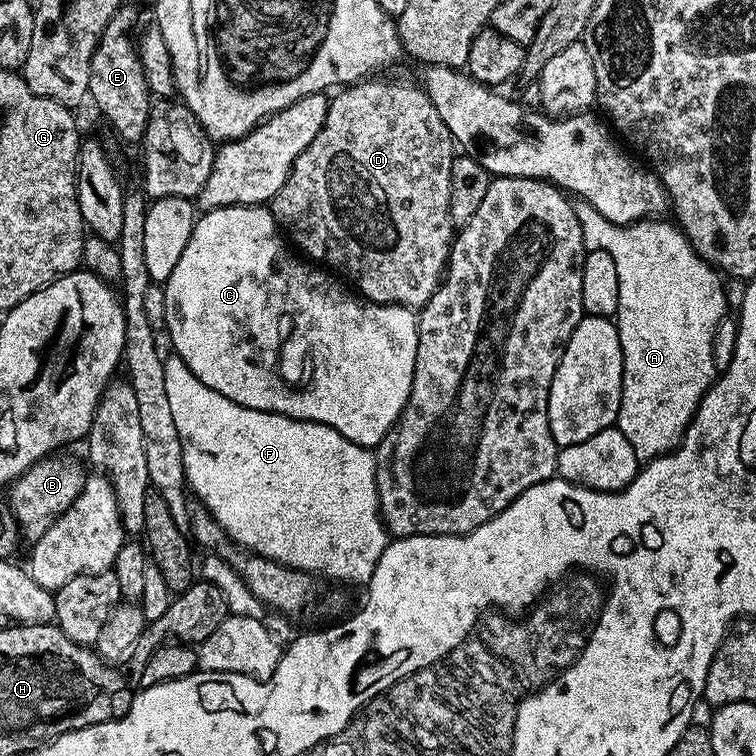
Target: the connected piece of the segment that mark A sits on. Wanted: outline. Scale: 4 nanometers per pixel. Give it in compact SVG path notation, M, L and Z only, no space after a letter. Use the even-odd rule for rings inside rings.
M582 198L572 200L572 209L578 214L578 226L582 226L585 249L588 252L606 250L606 254L614 258L614 266L618 266L618 310L614 323L620 331L624 369L616 424L620 432L626 434L626 442L634 446L636 457L647 462L675 449L684 437L700 399L717 379L712 347L714 330L718 330L720 321L729 311L724 293L726 284L721 273L694 251L675 223L667 224L664 218L645 218L634 224L615 224L602 218L602 214Z

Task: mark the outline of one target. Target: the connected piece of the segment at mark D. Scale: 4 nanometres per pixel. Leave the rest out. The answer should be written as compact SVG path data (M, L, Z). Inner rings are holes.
M365 78L341 87L335 93L337 96L333 95L329 99L326 122L322 122L318 138L314 138L314 142L310 142L310 146L306 146L306 150L298 154L282 190L278 190L276 197L270 201L270 211L280 225L283 235L309 261L335 270L349 285L356 284L352 286L363 299L371 300L374 304L400 304L403 308L419 310L440 287L446 272L448 254L452 250L454 225L450 218L450 166L454 155L454 141L446 122L442 122L442 114L438 114L434 102L430 102L423 87L416 85L415 88L412 84L395 84L392 80L376 79L380 78Z

